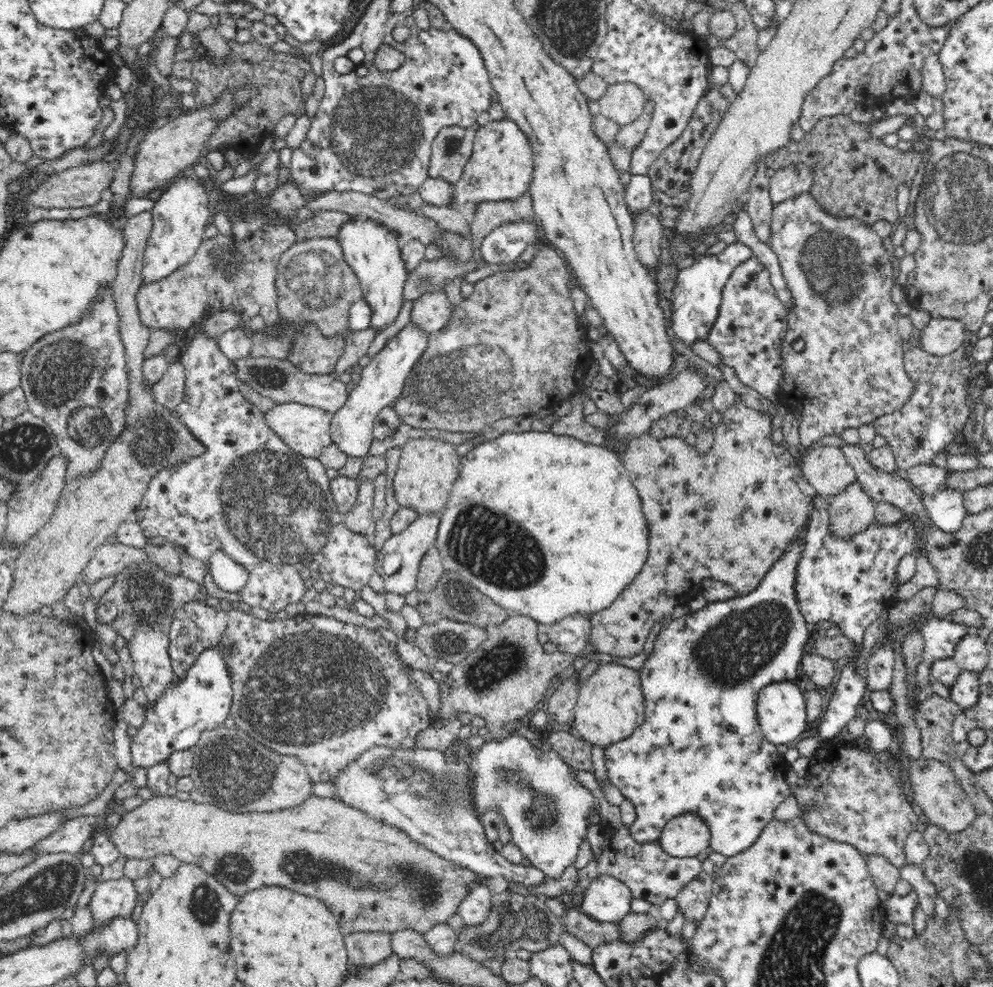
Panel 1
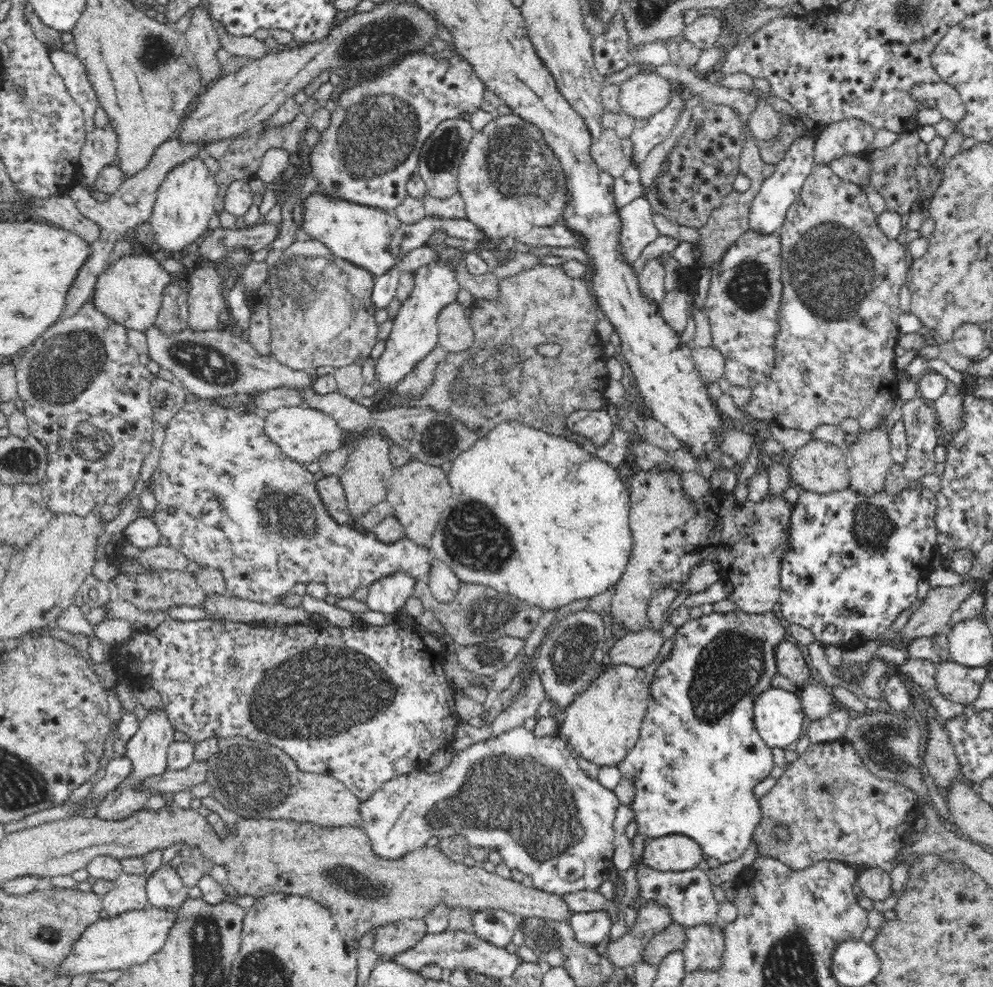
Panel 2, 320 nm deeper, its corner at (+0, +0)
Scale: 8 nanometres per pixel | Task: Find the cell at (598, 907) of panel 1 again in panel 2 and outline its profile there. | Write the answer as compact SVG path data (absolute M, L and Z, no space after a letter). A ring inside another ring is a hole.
M606 911L574 913L568 923L583 945L600 949L609 940L612 923Z

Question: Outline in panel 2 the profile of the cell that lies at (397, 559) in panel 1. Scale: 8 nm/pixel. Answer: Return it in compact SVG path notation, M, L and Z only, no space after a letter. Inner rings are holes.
M404 572L385 576L368 586L368 611L392 615L402 609L410 599L416 580Z

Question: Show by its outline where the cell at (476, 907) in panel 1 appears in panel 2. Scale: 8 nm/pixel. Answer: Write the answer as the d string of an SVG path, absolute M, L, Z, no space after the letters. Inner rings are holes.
M482 909L472 915L473 932L502 948L512 942L519 923L520 918L502 909Z

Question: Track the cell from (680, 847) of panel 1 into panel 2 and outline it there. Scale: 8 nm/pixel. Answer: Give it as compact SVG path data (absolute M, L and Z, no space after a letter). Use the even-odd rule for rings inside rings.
M684 835L654 839L644 847L641 856L641 864L660 872L689 871L705 858L698 843Z

